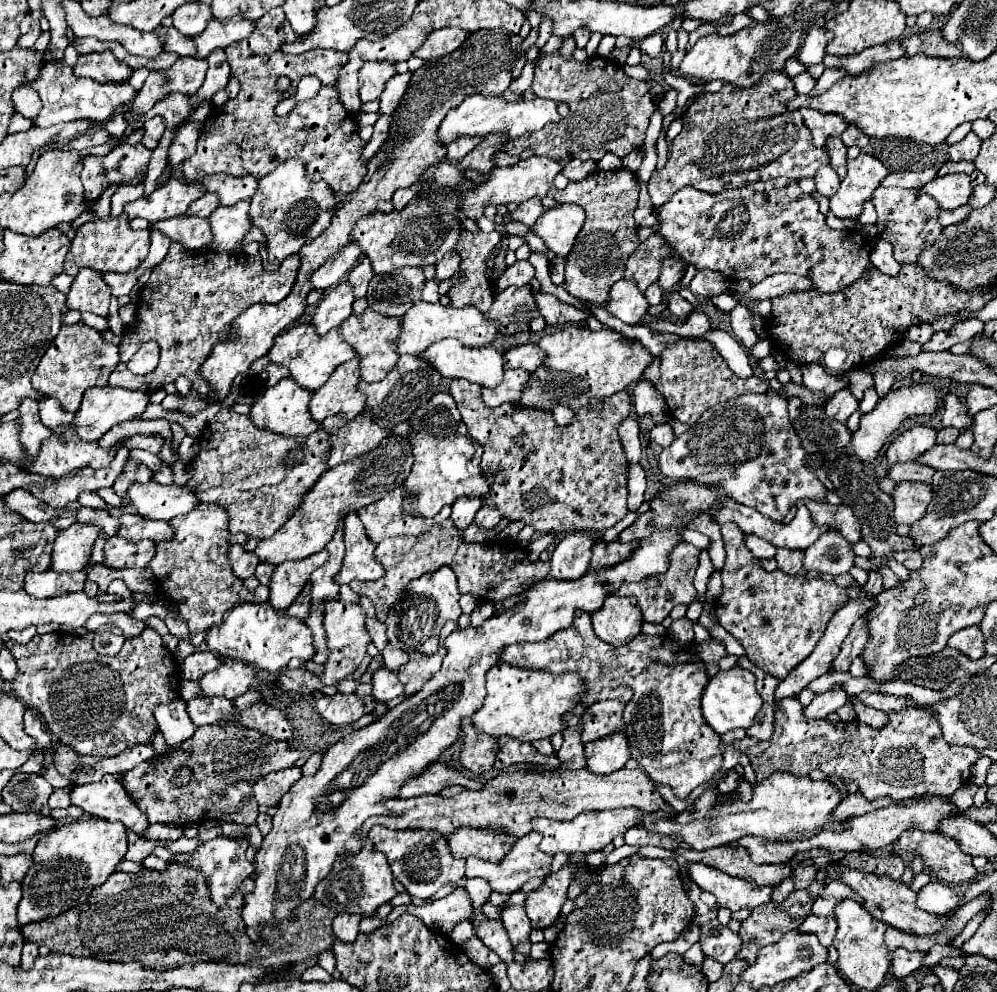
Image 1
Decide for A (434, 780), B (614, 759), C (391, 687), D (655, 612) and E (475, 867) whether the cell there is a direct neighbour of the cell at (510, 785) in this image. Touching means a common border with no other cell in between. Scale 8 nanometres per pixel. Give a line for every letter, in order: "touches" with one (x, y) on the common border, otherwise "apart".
A: touches (419, 795)
B: touches (602, 774)
C: apart
D: apart
E: touches (524, 834)

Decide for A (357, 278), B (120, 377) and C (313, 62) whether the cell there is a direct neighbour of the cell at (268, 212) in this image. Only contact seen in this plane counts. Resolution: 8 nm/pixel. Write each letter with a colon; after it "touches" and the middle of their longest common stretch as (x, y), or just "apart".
A: apart
B: touches (289, 257)
C: touches (305, 172)

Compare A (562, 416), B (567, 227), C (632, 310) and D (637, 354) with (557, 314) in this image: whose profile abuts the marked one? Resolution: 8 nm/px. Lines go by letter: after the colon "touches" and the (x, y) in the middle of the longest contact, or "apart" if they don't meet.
A: apart
B: apart
C: apart
D: touches (573, 324)

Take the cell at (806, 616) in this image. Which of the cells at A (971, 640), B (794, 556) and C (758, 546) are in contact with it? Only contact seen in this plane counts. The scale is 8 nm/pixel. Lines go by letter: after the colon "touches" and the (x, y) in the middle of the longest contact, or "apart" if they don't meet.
A: apart
B: touches (788, 574)
C: touches (748, 548)

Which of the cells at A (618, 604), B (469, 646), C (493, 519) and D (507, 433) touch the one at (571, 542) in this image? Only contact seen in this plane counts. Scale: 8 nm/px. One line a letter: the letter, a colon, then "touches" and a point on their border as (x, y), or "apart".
A: apart
B: touches (568, 580)
C: apart
D: touches (578, 531)

